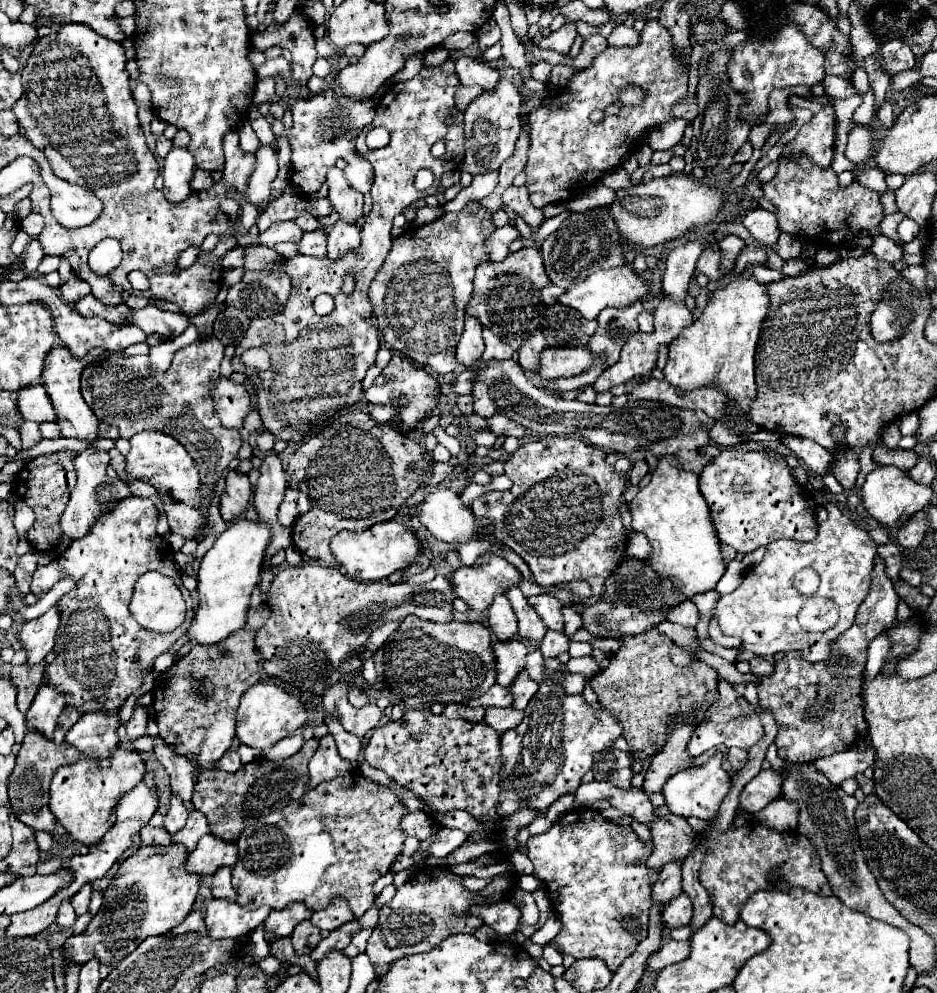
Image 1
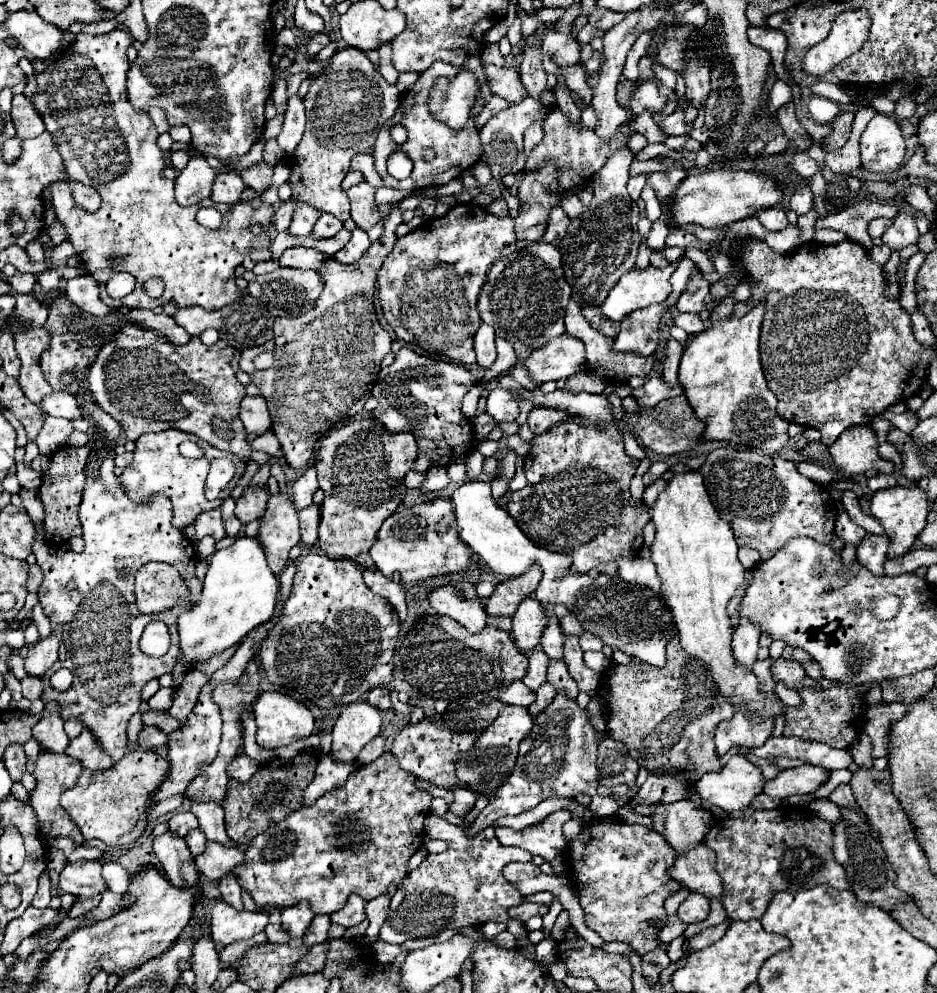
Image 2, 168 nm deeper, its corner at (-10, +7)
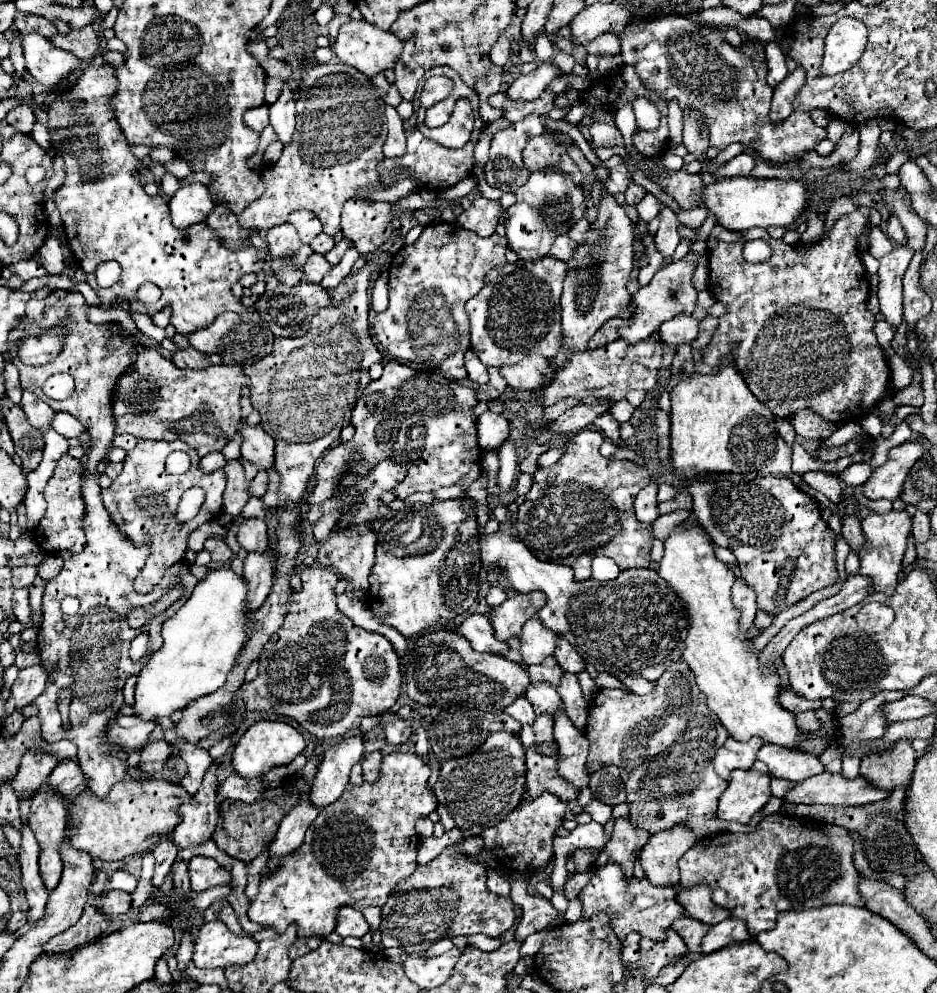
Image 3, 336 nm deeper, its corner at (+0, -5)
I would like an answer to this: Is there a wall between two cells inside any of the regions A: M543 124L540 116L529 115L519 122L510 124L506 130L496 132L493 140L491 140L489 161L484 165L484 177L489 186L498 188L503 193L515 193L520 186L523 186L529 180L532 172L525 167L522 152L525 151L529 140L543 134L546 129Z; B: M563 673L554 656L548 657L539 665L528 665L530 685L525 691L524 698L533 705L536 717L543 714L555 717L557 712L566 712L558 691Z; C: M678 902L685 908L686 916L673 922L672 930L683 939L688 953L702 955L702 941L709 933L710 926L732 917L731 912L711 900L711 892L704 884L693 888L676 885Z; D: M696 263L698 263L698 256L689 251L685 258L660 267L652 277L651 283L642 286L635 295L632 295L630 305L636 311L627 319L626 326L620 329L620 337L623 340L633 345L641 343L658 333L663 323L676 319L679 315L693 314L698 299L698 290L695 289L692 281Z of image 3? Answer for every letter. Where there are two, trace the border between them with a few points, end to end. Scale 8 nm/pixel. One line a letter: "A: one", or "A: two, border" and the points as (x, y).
A: one
B: two, border (530, 683), (542, 681), (549, 683), (557, 689)
C: two, border (686, 915), (698, 919), (709, 927)
D: one

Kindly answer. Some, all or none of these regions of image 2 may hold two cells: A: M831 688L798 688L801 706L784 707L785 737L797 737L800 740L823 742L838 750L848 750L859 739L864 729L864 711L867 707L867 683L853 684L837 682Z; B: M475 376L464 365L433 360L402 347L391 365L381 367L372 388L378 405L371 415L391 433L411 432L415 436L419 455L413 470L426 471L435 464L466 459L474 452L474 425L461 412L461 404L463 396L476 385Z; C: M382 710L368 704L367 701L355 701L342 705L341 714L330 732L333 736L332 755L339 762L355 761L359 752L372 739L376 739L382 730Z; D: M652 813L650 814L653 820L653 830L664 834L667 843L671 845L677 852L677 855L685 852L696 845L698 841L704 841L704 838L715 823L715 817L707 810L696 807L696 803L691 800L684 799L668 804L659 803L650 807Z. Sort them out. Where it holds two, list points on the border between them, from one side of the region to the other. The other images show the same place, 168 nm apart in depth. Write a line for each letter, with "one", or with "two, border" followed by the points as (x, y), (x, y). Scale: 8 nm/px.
A: one
B: one
C: one
D: one

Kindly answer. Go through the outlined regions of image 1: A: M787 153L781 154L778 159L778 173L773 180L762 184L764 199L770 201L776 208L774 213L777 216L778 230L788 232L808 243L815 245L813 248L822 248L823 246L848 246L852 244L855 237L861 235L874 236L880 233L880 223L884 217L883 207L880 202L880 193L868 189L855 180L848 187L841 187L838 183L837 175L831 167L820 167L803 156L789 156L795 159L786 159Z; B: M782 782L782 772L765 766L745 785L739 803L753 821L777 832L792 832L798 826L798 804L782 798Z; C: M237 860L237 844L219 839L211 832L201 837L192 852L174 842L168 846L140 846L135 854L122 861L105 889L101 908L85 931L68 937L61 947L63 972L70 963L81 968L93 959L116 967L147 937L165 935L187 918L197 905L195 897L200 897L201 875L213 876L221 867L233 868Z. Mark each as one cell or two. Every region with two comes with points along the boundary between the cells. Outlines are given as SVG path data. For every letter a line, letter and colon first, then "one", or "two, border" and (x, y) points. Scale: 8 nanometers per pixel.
A: one
B: two, border (781, 798), (778, 797), (771, 800), (763, 808), (751, 815)
C: two, border (188, 852), (185, 867), (190, 872), (199, 876)

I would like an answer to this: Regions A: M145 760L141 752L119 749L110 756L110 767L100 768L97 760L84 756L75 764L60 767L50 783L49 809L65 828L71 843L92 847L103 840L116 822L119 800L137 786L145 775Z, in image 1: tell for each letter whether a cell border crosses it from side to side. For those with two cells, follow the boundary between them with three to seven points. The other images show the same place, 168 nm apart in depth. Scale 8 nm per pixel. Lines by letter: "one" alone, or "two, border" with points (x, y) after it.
A: one

